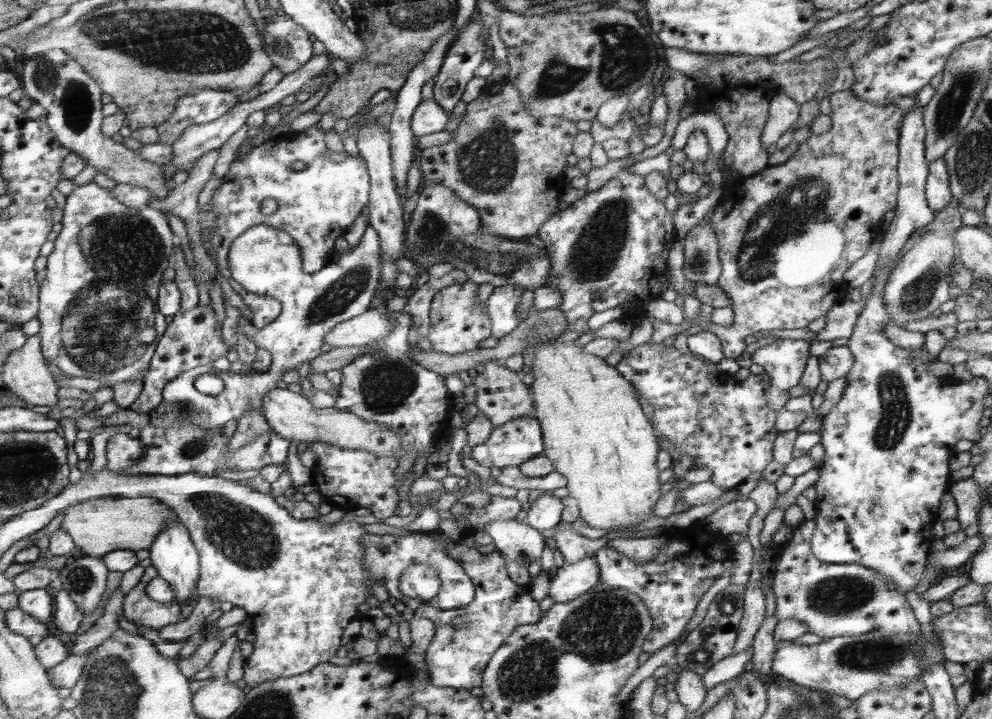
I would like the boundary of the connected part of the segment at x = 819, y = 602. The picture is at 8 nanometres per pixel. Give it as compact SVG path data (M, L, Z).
M804 520L799 526L794 527L792 536L779 549L777 549L775 572L772 577L772 592L776 602L776 619L797 619L800 623L810 628L810 633L828 639L838 636L854 636L873 633L875 630L884 632L908 633L912 636L922 634L920 624L915 618L914 611L907 601L905 594L899 591L883 574L873 568L853 565L829 565L818 560L813 553L812 540L817 532L817 523L814 520Z

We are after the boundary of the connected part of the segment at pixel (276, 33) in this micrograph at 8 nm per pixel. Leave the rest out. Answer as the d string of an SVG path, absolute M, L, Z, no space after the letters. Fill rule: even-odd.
M278 11L276 15L265 17L262 36L265 50L283 74L298 70L313 57L312 36L291 16Z

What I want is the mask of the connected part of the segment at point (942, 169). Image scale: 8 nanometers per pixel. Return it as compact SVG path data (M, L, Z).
M945 158L929 164L929 174L926 182L926 201L932 211L940 211L952 203L953 197L949 187L948 169Z

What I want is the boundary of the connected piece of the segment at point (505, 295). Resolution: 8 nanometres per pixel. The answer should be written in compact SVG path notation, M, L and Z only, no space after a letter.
M500 286L494 288L485 302L487 313L491 318L491 335L502 338L509 335L520 323L516 319L516 303L522 294L517 286Z

